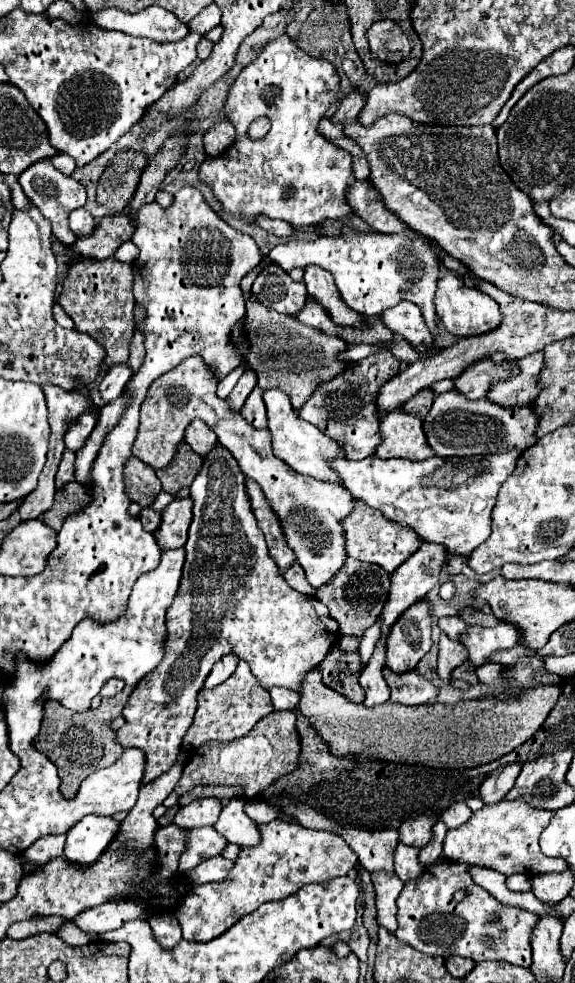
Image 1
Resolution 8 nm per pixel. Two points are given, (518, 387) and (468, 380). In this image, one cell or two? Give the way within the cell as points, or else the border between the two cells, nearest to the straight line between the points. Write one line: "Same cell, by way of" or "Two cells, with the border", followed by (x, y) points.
Two cells, with the border (486, 399), (486, 395), (490, 393), (490, 389), (495, 384), (518, 377), (520, 374), (518, 361)

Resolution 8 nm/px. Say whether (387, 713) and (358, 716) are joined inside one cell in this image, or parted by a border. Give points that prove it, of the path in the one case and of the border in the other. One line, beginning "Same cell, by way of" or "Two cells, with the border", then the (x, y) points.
Same cell, by way of (373, 715)

